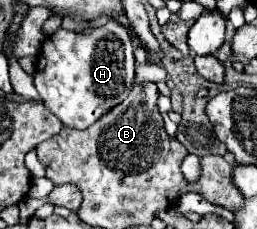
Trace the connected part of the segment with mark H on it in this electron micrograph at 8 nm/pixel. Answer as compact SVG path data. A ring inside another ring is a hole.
M109 19L103 27L89 27L81 33L57 29L51 37L43 41L41 53L37 57L37 71L35 71L35 87L45 103L45 107L61 119L65 127L85 129L93 125L101 115L111 111L119 105L131 91L135 79L135 55L133 55L133 41L125 25L119 21Z

